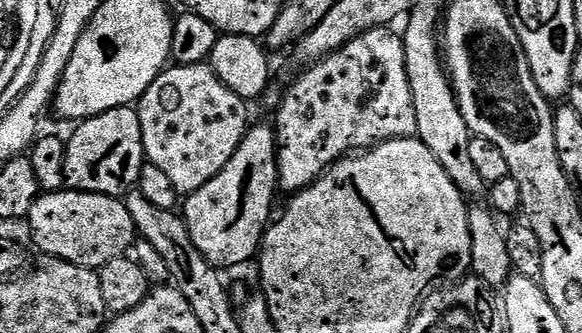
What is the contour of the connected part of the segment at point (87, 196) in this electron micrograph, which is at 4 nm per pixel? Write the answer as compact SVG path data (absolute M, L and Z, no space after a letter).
M64 188L56 194L40 193L31 209L30 222L31 238L41 253L48 254L48 259L77 264L93 271L98 271L99 267L109 264L109 260L124 257L137 241L133 218L129 216L126 201L80 190Z

